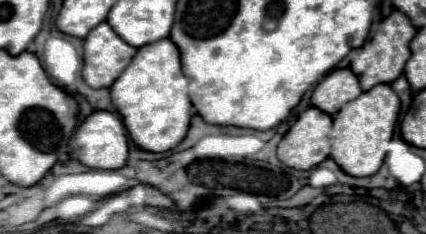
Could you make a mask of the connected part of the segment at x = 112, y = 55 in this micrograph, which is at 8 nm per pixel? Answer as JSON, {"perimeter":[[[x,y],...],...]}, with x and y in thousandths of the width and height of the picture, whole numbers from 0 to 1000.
{"perimeter":[[[244,90],[197,167],[197,346],[221,372],[258,372],[272,329],[300,286],[319,209],[282,167]]]}

